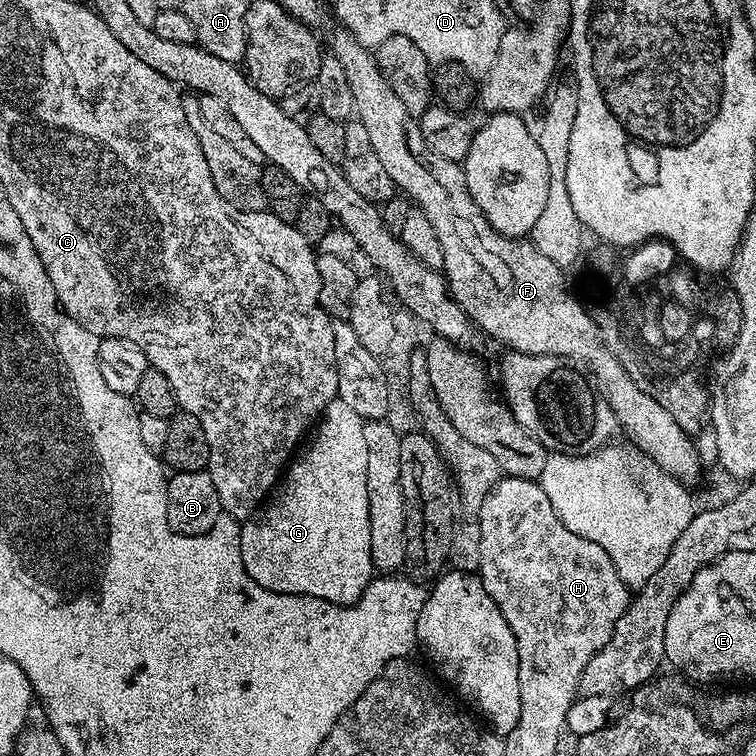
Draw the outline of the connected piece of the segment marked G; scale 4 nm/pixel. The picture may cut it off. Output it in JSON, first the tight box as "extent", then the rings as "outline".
{"extent":[240,399,374,606],"outline":[[[334,399],[324,407],[324,414],[320,417],[311,437],[312,445],[301,451],[287,465],[286,471],[281,475],[274,491],[265,499],[262,507],[251,518],[240,525],[240,549],[242,550],[242,562],[246,566],[246,574],[258,582],[266,590],[274,590],[278,594],[298,594],[325,600],[331,604],[347,606],[356,603],[364,588],[374,579],[372,567],[372,555],[370,554],[370,506],[366,498],[366,430],[365,421],[347,402]]]}

